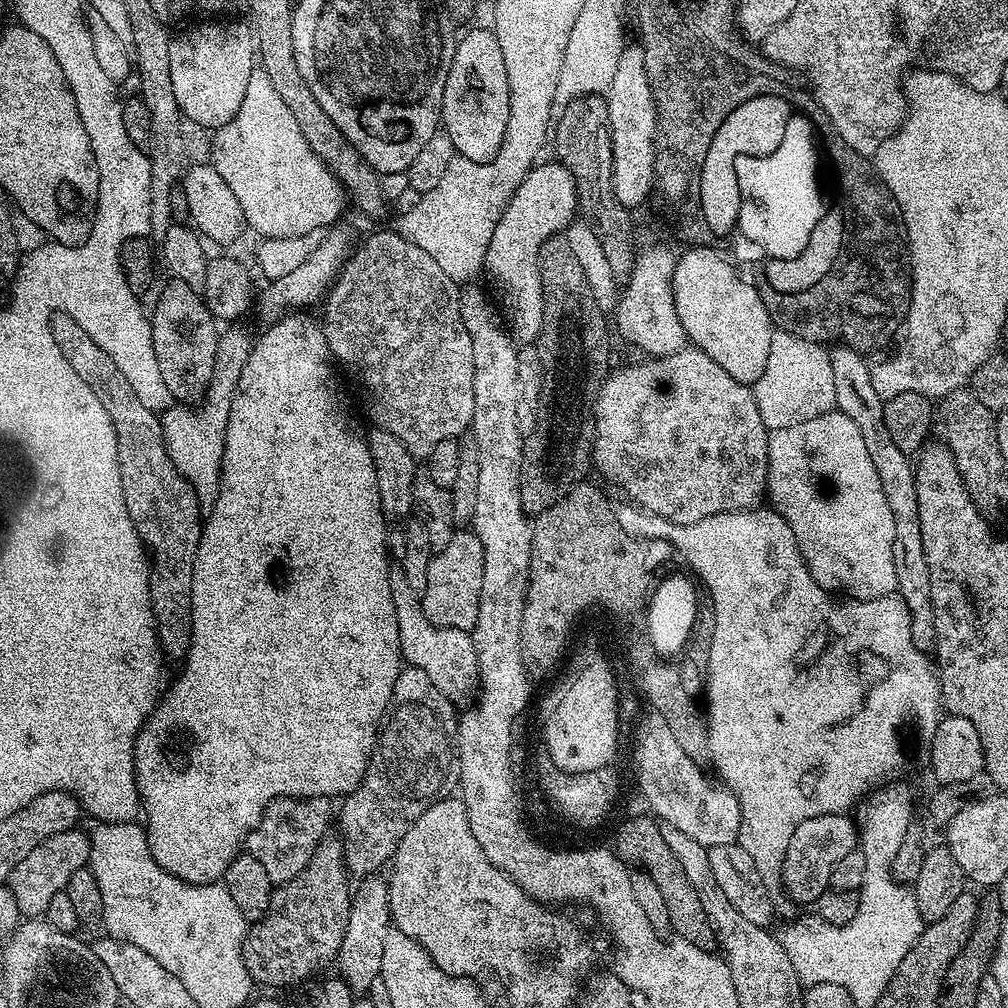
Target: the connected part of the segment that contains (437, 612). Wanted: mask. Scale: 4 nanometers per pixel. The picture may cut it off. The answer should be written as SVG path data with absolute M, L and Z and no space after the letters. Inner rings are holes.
M471 530L453 531L449 544L434 553L430 570L426 570L426 590L422 594L424 617L440 628L452 628L461 634L471 633L478 622L478 602L482 598L482 574L485 566L486 558L482 550L482 542L476 533Z

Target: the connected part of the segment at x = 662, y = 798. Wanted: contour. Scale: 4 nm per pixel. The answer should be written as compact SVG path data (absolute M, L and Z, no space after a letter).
M654 710L645 713L636 728L636 749L632 756L636 759L636 780L653 808L651 811L667 827L682 830L682 834L699 844L726 846L737 843L741 822L738 798L723 783L711 784L704 777L700 769L703 767L678 746L678 738L674 738L662 714Z

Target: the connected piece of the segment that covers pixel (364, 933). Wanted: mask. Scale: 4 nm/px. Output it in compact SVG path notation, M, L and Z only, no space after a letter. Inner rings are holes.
M380 874L365 876L355 885L352 905L348 911L346 930L342 938L342 946L338 953L340 964L339 979L346 981L354 994L368 994L372 987L377 987L382 970L382 950L386 946L386 934L392 924L392 913L388 906L388 880Z

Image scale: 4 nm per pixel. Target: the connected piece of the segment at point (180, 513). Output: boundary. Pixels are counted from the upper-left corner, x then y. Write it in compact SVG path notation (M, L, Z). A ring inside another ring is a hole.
M56 316L52 337L66 362L74 368L74 374L94 390L106 414L110 414L116 431L116 461L126 514L132 519L134 530L147 546L150 557L148 593L152 596L156 643L165 657L183 661L192 641L192 567L202 527L199 498L167 456L160 429L161 417L142 406L134 390L130 390L130 382L126 382L122 370L114 366L110 354L106 354L74 318Z

